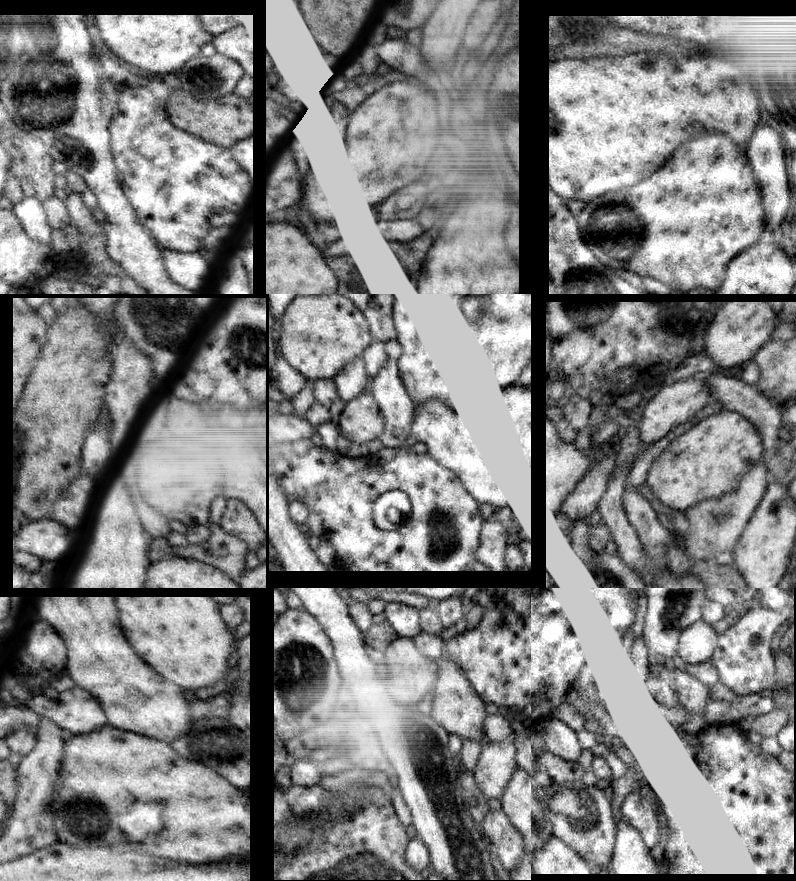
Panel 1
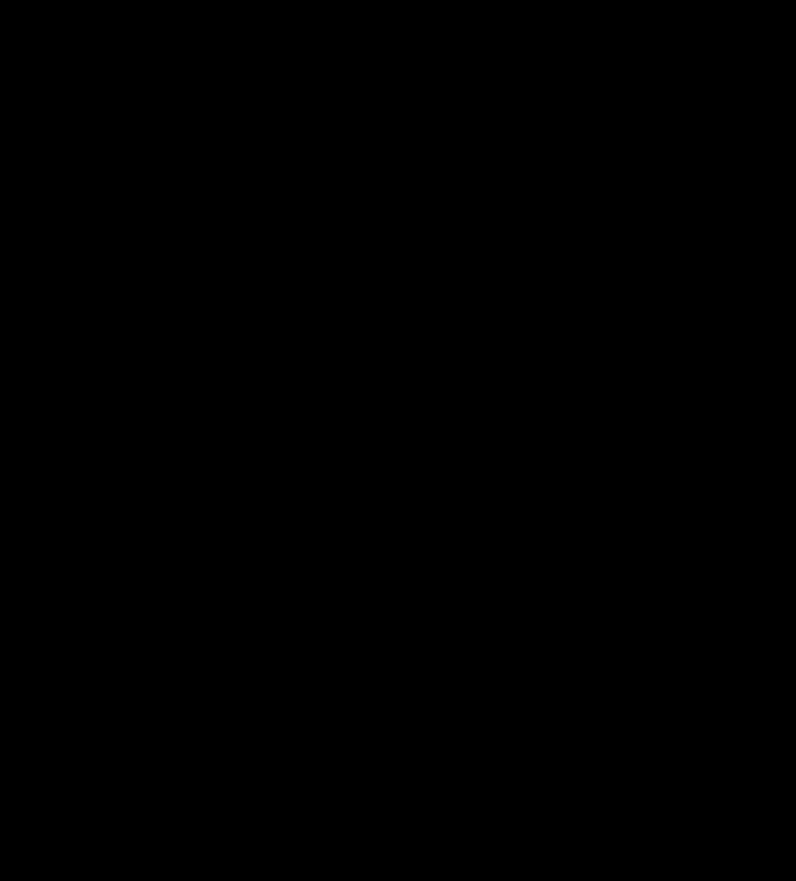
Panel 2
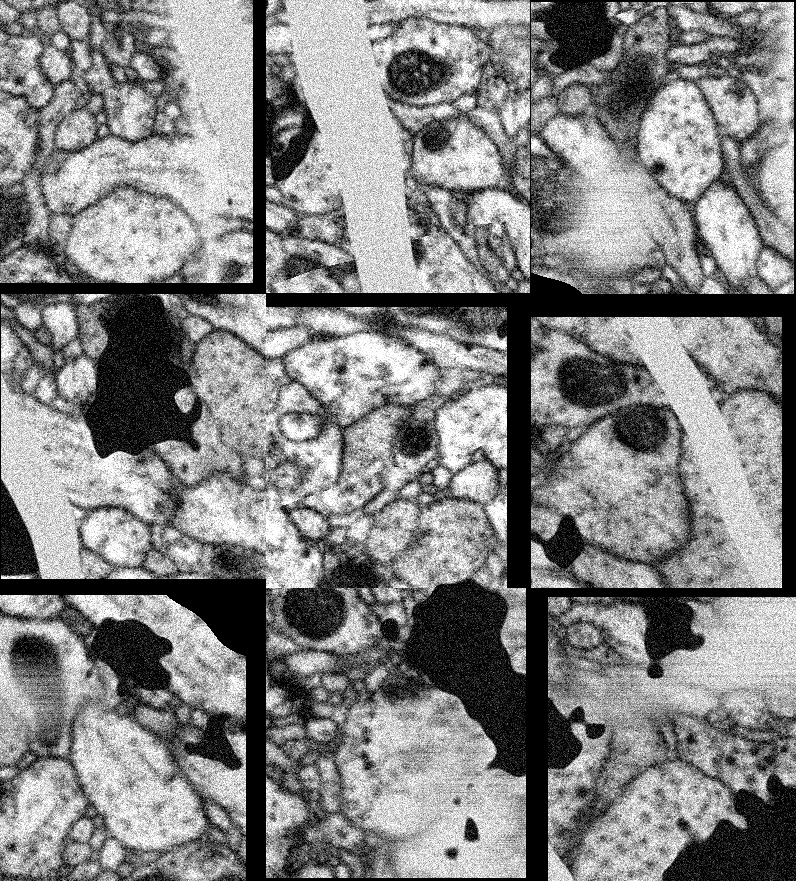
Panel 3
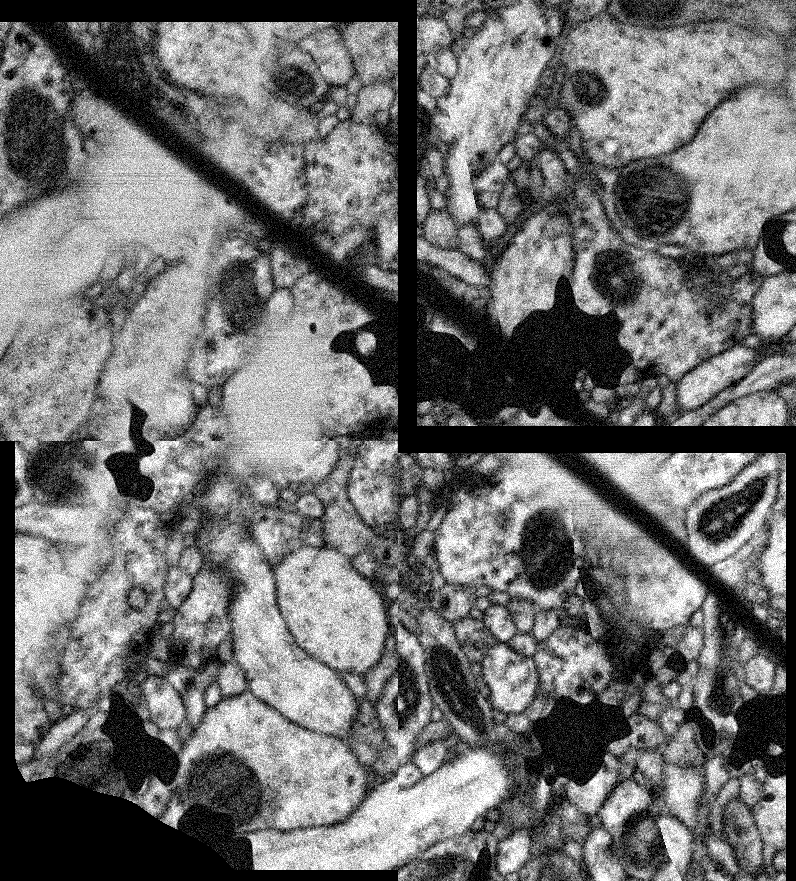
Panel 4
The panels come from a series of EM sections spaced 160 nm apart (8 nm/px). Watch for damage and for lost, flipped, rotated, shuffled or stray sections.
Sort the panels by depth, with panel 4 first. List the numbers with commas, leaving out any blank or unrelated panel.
4, 1, 3

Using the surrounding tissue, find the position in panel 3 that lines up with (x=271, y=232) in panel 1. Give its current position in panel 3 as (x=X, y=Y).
(x=484, y=162)

